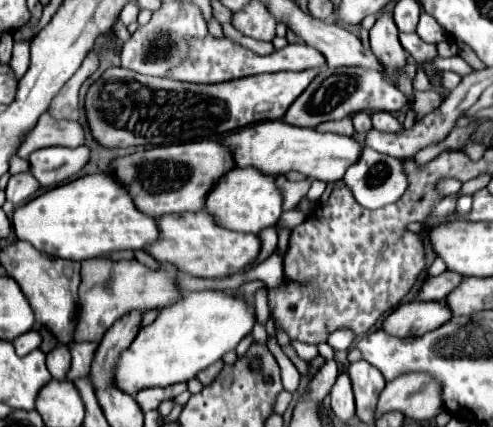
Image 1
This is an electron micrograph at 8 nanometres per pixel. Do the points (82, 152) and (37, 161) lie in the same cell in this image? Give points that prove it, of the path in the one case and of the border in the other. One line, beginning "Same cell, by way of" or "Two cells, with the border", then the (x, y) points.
Same cell, by way of (58, 157), (44, 167)

